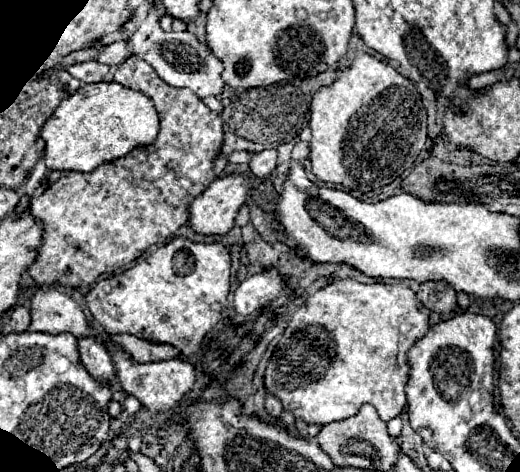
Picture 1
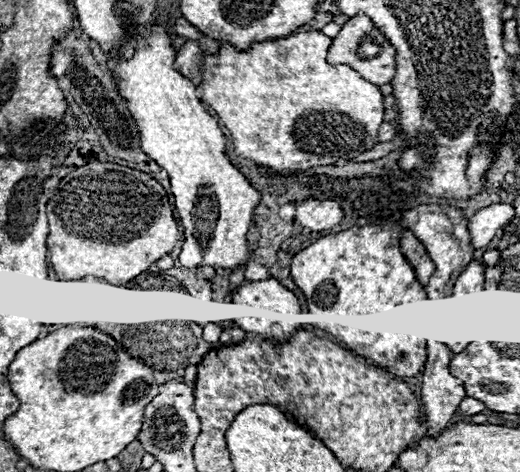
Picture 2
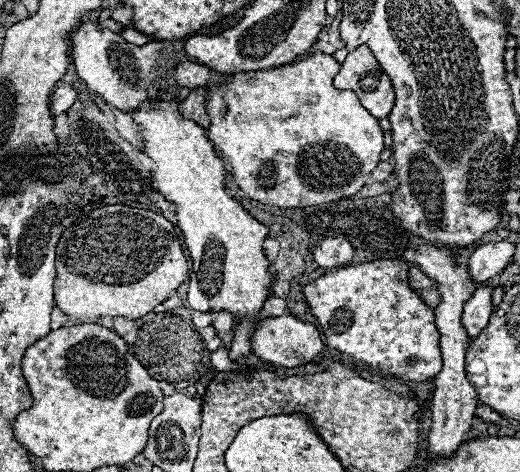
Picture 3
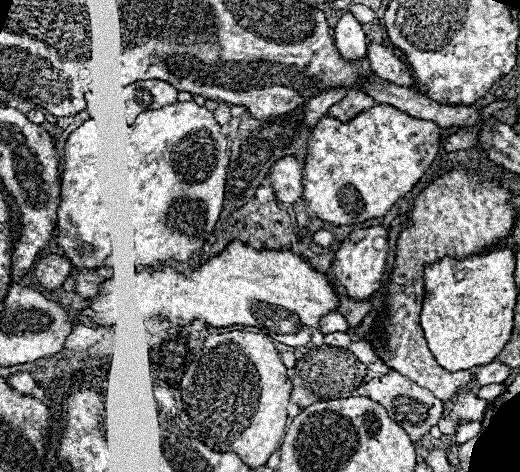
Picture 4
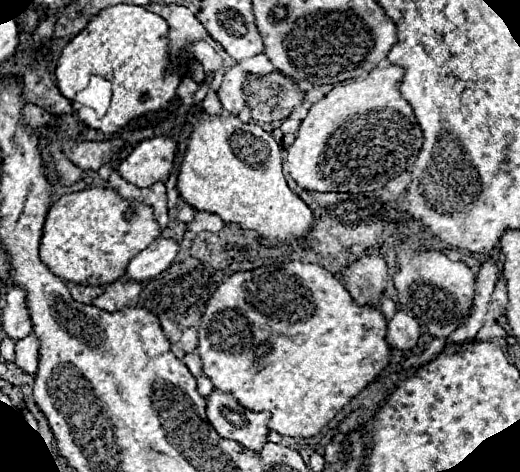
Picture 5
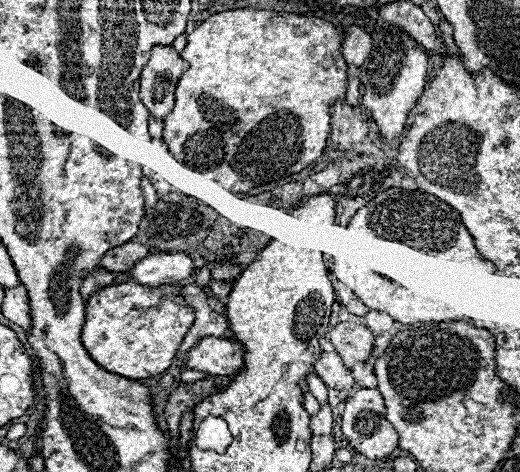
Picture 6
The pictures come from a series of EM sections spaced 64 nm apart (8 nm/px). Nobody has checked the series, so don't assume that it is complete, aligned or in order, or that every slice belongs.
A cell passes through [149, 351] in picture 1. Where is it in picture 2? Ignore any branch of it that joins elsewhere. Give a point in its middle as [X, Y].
[411, 247]

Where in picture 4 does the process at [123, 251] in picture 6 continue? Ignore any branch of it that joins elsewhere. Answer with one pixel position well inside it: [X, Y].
[316, 108]

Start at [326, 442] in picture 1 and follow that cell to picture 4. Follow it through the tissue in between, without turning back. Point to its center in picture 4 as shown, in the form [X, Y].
[145, 94]

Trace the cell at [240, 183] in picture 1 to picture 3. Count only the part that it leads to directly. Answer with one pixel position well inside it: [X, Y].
[284, 342]

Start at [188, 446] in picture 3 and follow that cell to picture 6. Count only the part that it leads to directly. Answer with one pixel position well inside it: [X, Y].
[364, 426]

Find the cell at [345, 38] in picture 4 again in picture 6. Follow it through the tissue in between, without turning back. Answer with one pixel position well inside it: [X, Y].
[1, 267]

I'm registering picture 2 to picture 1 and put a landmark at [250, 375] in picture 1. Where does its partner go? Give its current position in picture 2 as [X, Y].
[384, 161]

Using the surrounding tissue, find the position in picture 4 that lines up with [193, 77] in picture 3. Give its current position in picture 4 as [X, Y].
[54, 267]

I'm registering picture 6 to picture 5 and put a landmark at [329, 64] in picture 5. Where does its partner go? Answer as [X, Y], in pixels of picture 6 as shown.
[418, 348]

